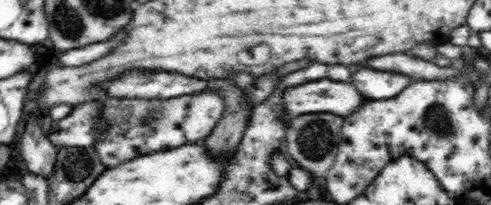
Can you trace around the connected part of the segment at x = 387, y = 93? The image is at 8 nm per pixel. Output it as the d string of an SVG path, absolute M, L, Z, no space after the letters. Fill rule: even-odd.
M359 69L351 75L351 83L361 91L363 97L372 99L391 99L399 95L414 82L409 75L400 75L393 71L375 71L375 69Z

